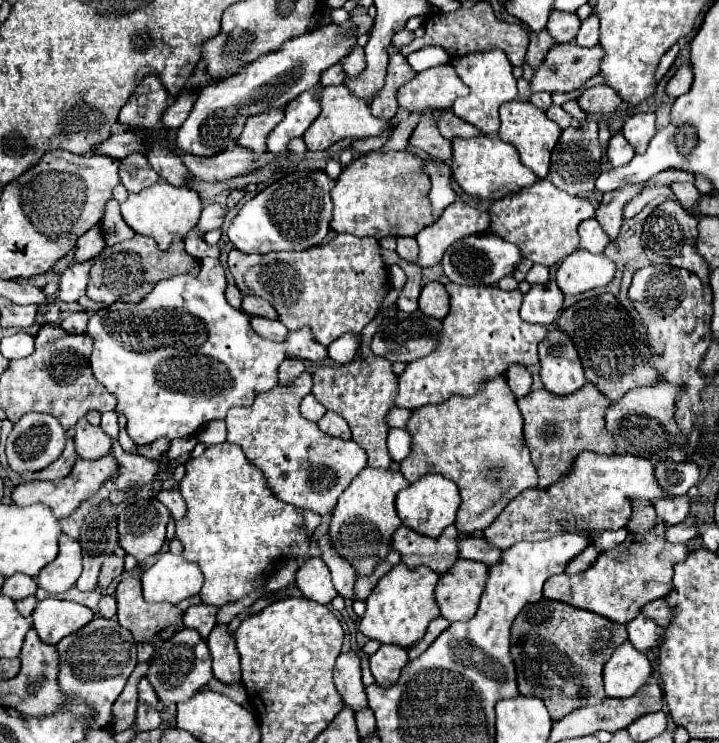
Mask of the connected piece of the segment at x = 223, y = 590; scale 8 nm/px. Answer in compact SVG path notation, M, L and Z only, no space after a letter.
M218 443L210 445L200 457L186 461L186 475L180 483L180 493L188 505L188 513L182 521L176 521L176 537L184 545L186 561L192 561L204 573L204 587L200 597L208 605L226 605L246 597L254 589L264 589L266 579L274 571L278 559L300 557L308 551L308 531L300 531L304 519L300 509L278 501L268 489L264 475L256 469L238 445Z

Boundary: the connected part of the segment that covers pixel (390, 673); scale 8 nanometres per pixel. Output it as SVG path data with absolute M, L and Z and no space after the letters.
M382 645L372 657L370 657L370 671L380 687L392 687L402 667L408 663L406 649L398 645Z

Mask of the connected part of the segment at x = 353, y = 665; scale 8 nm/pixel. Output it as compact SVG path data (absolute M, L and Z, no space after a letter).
M352 651L340 653L334 665L334 685L348 707L358 713L360 709L368 707L362 675L360 675L360 657Z

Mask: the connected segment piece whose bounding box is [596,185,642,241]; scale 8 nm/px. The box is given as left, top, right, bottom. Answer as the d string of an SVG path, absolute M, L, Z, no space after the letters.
M628 185L622 187L614 193L604 193L604 199L596 211L596 219L602 225L602 229L606 231L606 235L610 237L610 241L614 241L618 237L620 225L622 225L622 209L624 205L642 189L642 185Z

